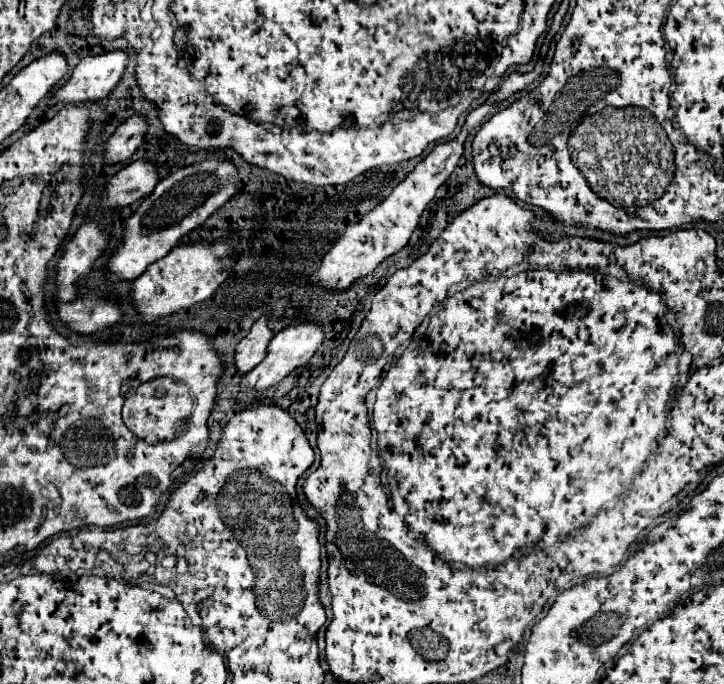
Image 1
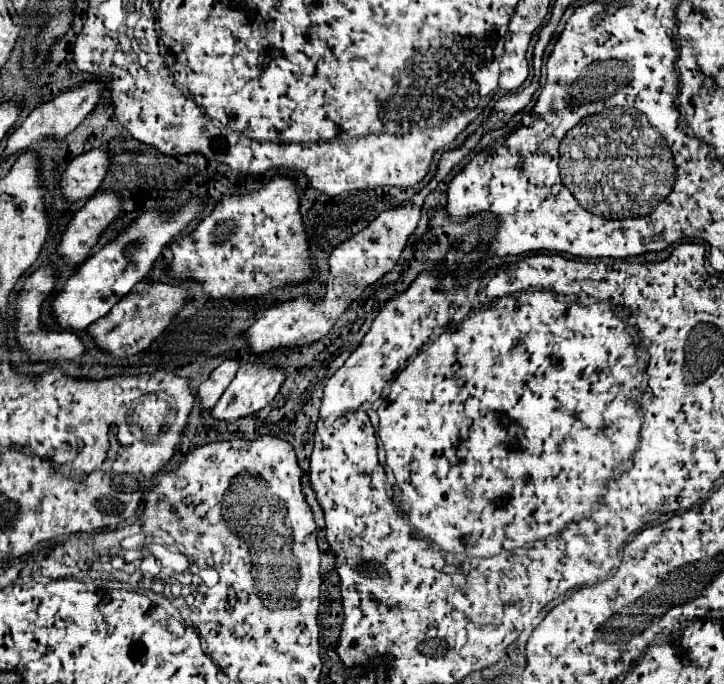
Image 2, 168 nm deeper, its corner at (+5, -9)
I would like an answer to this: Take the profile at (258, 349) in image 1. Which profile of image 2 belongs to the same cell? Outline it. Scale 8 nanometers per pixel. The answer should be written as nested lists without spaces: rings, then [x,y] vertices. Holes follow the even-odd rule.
[[[225,360],[221,366],[217,366],[211,376],[197,388],[197,394],[201,398],[201,408],[209,410],[217,404],[229,382],[235,378],[235,372],[239,368],[237,360]]]

